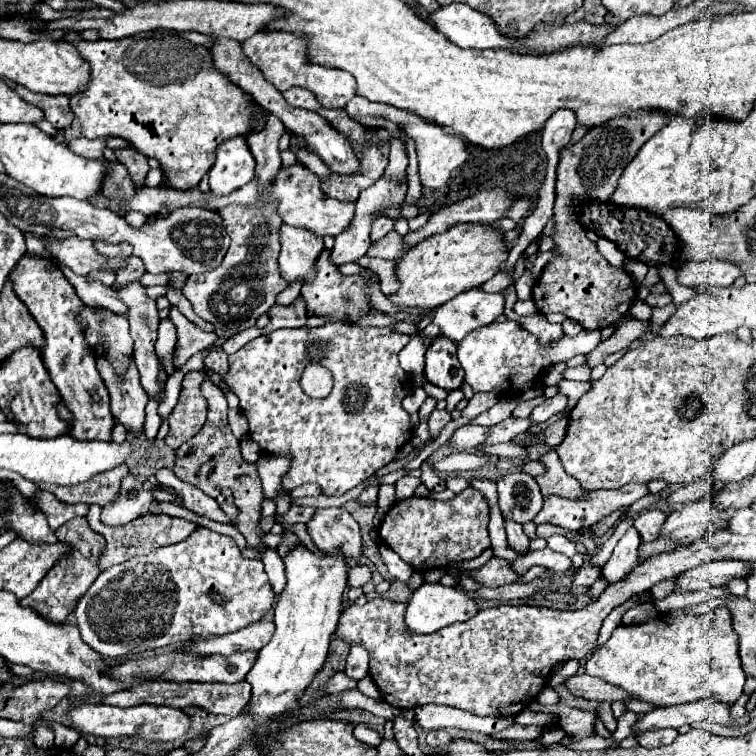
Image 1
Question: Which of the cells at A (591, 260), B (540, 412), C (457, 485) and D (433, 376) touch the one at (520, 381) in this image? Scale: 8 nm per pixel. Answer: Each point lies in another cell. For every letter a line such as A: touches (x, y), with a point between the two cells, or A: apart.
A: touches (592, 329)
B: apart
C: apart
D: touches (459, 364)

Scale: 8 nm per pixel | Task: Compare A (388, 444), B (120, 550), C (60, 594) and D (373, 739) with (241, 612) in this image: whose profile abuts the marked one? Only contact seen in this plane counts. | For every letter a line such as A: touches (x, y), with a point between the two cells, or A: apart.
A: apart
B: touches (152, 551)
C: touches (84, 593)
D: apart

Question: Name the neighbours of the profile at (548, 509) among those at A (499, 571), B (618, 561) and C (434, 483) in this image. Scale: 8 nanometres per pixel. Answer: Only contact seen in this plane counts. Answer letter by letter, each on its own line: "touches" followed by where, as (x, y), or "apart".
A: apart
B: apart
C: apart

